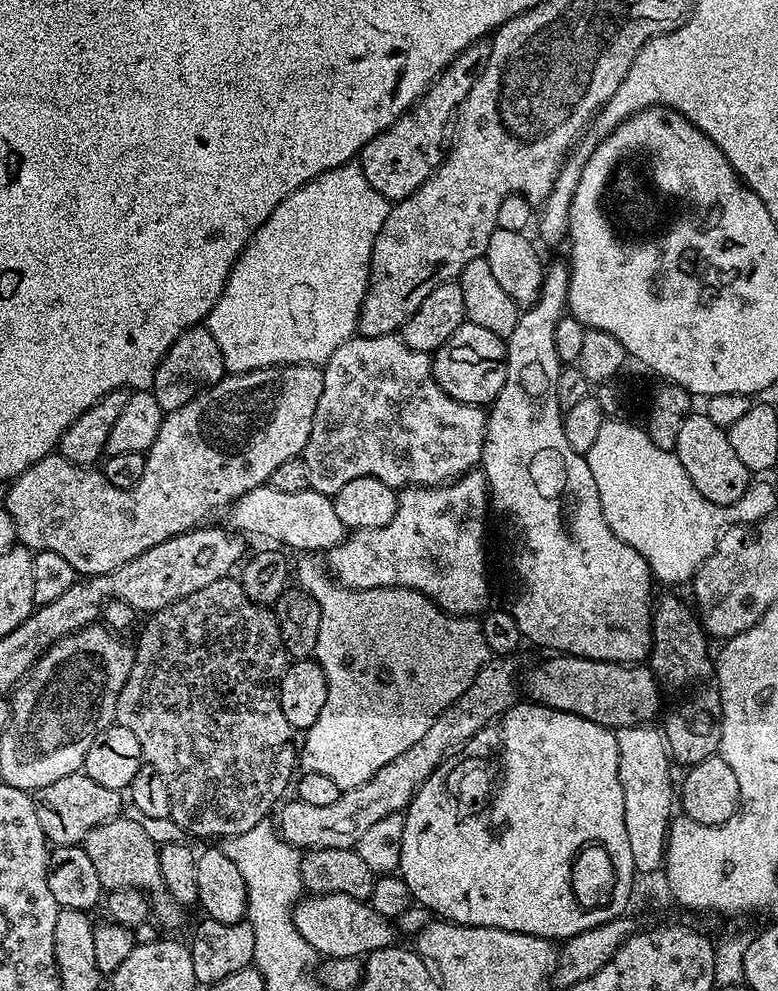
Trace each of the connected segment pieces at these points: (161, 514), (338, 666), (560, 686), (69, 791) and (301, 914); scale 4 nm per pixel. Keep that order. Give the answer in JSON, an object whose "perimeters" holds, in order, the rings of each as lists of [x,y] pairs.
{"perimeters":[[[[279,364],[273,368],[259,368],[249,372],[225,374],[217,384],[210,386],[205,392],[199,392],[194,398],[190,398],[190,402],[186,402],[186,406],[178,406],[178,410],[165,415],[162,426],[158,430],[158,438],[154,438],[154,446],[150,446],[145,455],[146,470],[142,470],[142,478],[138,481],[138,486],[130,486],[130,490],[110,486],[110,482],[106,482],[104,475],[95,467],[71,464],[68,459],[59,454],[53,454],[34,462],[8,484],[8,496],[2,502],[2,507],[8,511],[10,518],[14,518],[17,541],[33,553],[53,552],[66,558],[66,562],[70,562],[70,566],[74,566],[77,574],[87,578],[117,572],[119,568],[126,566],[126,562],[130,562],[134,558],[138,558],[138,554],[150,550],[150,546],[158,546],[158,542],[166,542],[178,534],[189,532],[192,528],[207,525],[213,521],[210,519],[218,515],[223,508],[224,511],[231,509],[232,503],[238,498],[242,498],[242,494],[267,484],[270,474],[274,474],[274,470],[278,470],[278,466],[282,466],[282,462],[290,462],[290,458],[303,453],[306,442],[310,438],[310,430],[314,426],[314,414],[318,410],[318,398],[322,398],[323,381],[324,373],[315,364]]],[[[316,564],[302,565],[298,584],[316,600],[321,608],[321,626],[318,629],[314,659],[317,664],[322,666],[328,689],[326,690],[326,706],[322,706],[322,714],[318,714],[318,722],[314,722],[314,726],[310,726],[303,733],[304,745],[301,743],[298,748],[298,764],[305,772],[326,774],[326,778],[331,778],[343,790],[362,786],[362,782],[374,778],[374,774],[378,774],[378,770],[382,770],[382,766],[386,766],[386,762],[394,762],[394,758],[398,758],[398,754],[410,750],[410,746],[414,746],[414,742],[418,742],[418,738],[422,738],[422,734],[426,734],[426,730],[430,730],[434,718],[438,718],[438,714],[442,710],[446,710],[446,706],[455,702],[458,694],[462,694],[462,690],[466,690],[466,686],[470,686],[470,682],[474,682],[474,674],[478,674],[478,670],[482,670],[482,666],[488,663],[490,653],[486,646],[486,638],[482,638],[479,619],[450,616],[446,612],[441,612],[440,607],[433,600],[427,600],[420,592],[409,588],[371,588],[370,590],[341,588],[339,584],[330,579],[329,573],[321,565],[320,568]]],[[[552,654],[547,658],[549,660],[545,664],[534,665],[525,676],[523,673],[522,688],[528,691],[529,701],[554,710],[578,714],[578,718],[598,722],[598,726],[613,730],[647,724],[655,721],[656,715],[661,715],[661,685],[652,675],[651,667],[615,664],[563,654]]],[[[84,771],[66,774],[66,778],[58,778],[58,782],[50,782],[50,786],[42,786],[31,793],[34,802],[34,814],[38,814],[38,823],[42,825],[42,834],[49,845],[61,844],[83,845],[86,834],[94,830],[94,826],[104,824],[107,820],[115,820],[122,812],[121,793],[114,788],[107,788]]],[[[308,894],[292,909],[293,924],[298,932],[321,957],[361,958],[374,950],[393,947],[397,943],[398,933],[393,921],[387,920],[371,904],[350,898],[346,894]]]]}

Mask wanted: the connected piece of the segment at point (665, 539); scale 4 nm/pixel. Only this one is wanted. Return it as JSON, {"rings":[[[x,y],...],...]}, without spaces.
{"rings":[[[606,418],[602,422],[602,430],[598,430],[598,439],[586,453],[590,474],[594,474],[594,486],[598,486],[598,502],[602,502],[602,514],[606,518],[606,526],[626,542],[642,558],[646,558],[648,569],[657,581],[664,586],[676,586],[680,576],[691,578],[696,574],[696,566],[701,559],[700,544],[711,545],[714,540],[712,532],[712,515],[718,512],[716,505],[706,502],[702,494],[698,494],[694,482],[690,482],[690,474],[682,470],[682,462],[678,462],[675,451],[659,448],[648,436],[643,427],[635,428],[619,418]]]}

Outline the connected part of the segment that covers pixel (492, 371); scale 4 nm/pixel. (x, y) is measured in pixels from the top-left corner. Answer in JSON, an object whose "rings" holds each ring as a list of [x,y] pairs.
{"rings":[[[466,322],[458,326],[458,330],[446,338],[444,345],[431,353],[431,357],[432,373],[438,386],[442,386],[450,398],[463,404],[491,405],[506,382],[508,350],[505,341],[498,334],[490,334],[490,330],[477,324]]]}

